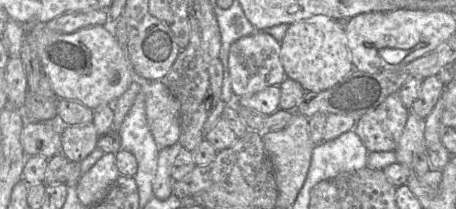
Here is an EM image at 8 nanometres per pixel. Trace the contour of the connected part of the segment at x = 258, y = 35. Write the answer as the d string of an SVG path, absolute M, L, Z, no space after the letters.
M255 31L235 41L230 47L228 63L235 99L252 95L270 86L280 86L286 78L281 62L281 43L265 32Z

